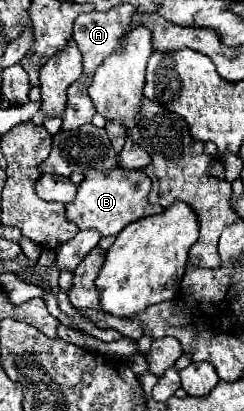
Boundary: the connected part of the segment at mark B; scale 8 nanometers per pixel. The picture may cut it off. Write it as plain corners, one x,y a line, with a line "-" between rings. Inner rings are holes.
114,168
110,172
98,172
90,169
86,172
84,182
78,186
76,200
72,204
66,204
66,218
80,230
98,230
104,238
116,236
128,224
164,212
162,206
152,206
148,202
148,192
150,178
144,174
144,170
126,172
124,168

